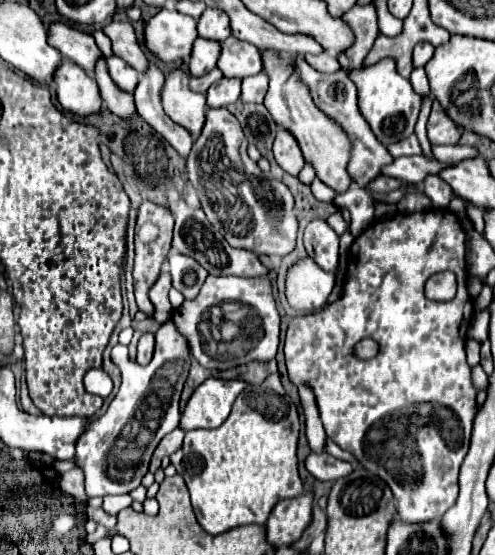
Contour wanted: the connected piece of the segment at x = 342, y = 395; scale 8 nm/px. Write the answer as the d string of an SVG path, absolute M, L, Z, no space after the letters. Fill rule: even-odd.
M422 210L418 214L394 214L390 218L378 220L374 222L368 230L364 230L350 248L350 262L348 262L348 274L346 274L346 284L344 284L344 292L340 296L340 300L336 300L334 304L326 306L320 312L314 314L306 314L306 316L296 316L292 318L288 332L286 332L286 344L284 344L284 354L286 354L286 366L288 366L288 376L292 380L294 386L308 386L314 392L318 410L320 410L320 418L324 424L324 430L328 434L328 438L332 438L342 450L350 452L366 470L370 470L372 474L378 474L380 478L384 478L384 482L392 488L392 494L396 498L396 508L398 508L398 516L402 522L406 524L424 524L424 522L432 522L436 518L442 518L442 514L454 506L456 498L458 498L458 470L462 466L464 456L468 454L470 448L470 434L472 434L472 420L478 412L476 408L476 388L472 384L472 374L470 374L470 366L466 364L466 330L470 324L474 312L474 302L466 290L466 232L462 228L460 218L452 212L452 210ZM442 270L450 270L456 274L456 282L458 282L458 292L452 300L446 302L436 302L436 300L428 300L424 296L424 284L430 276L442 272ZM364 338L372 338L378 342L380 350L374 358L370 360L360 360L354 354L354 344L364 340ZM290 346L314 346L310 350L304 350L306 354L294 356L290 360Z

